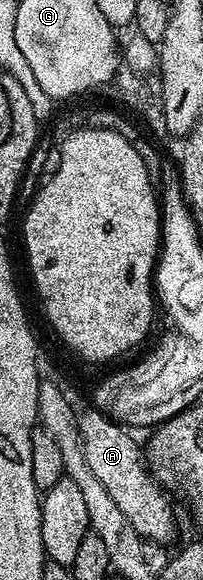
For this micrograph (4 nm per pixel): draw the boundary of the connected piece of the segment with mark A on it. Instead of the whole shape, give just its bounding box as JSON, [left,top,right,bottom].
[79,408,175,546]

